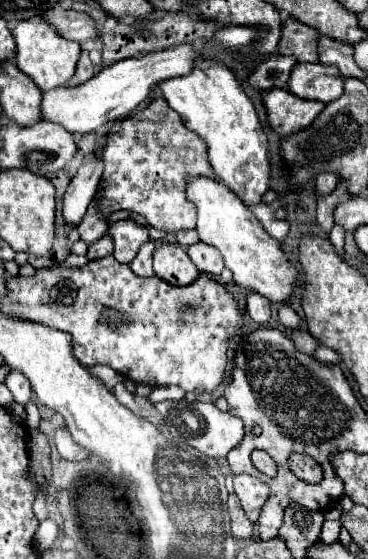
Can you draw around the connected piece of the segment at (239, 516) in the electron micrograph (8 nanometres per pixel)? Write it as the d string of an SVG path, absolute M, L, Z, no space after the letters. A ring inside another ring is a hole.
M229 495L229 517L231 517L231 533L233 537L239 537L239 539L245 539L245 537L251 537L253 535L253 525L247 521L243 509L241 509L241 503L237 501L235 495Z

